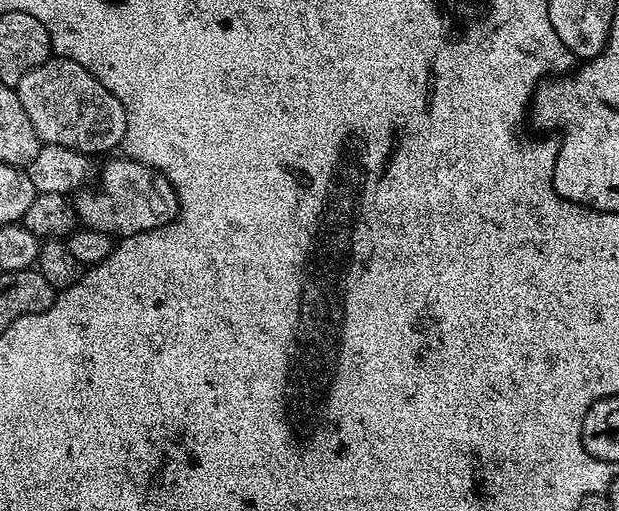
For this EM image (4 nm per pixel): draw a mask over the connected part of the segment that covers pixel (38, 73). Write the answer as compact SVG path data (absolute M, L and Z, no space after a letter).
M51 57L49 62L25 74L16 89L20 104L24 104L24 112L28 112L28 120L32 120L32 128L38 130L43 143L60 144L87 156L106 156L123 145L126 113L120 100L116 100L116 96L112 96L96 76L70 58Z

